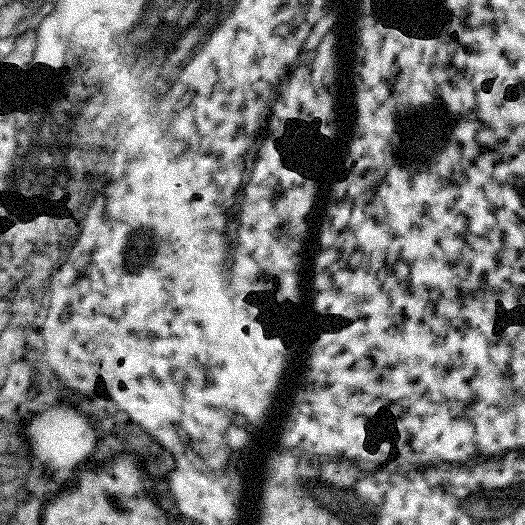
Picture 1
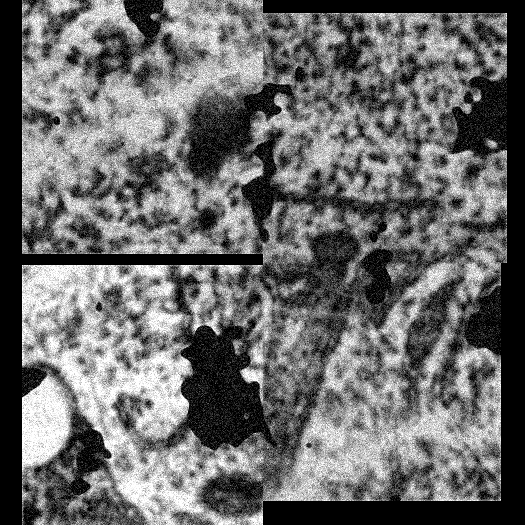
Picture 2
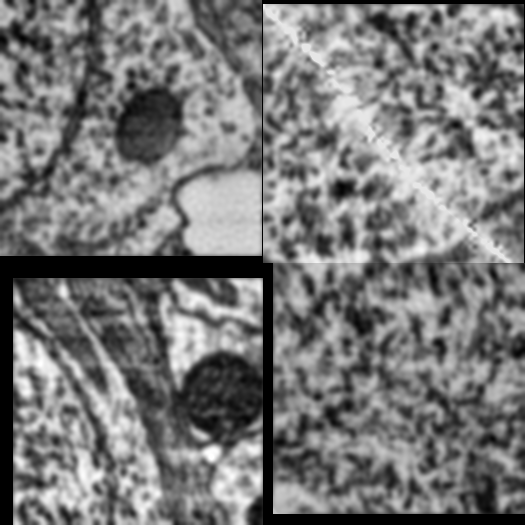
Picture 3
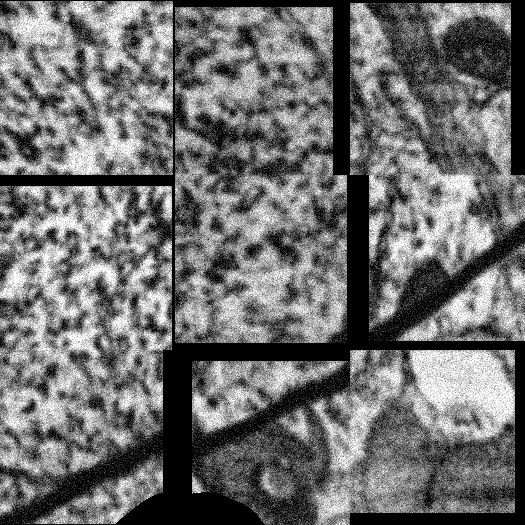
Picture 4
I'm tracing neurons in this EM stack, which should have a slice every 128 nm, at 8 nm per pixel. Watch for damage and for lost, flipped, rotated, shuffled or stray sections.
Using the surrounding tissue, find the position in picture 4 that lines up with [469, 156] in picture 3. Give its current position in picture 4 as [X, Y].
[222, 374]

